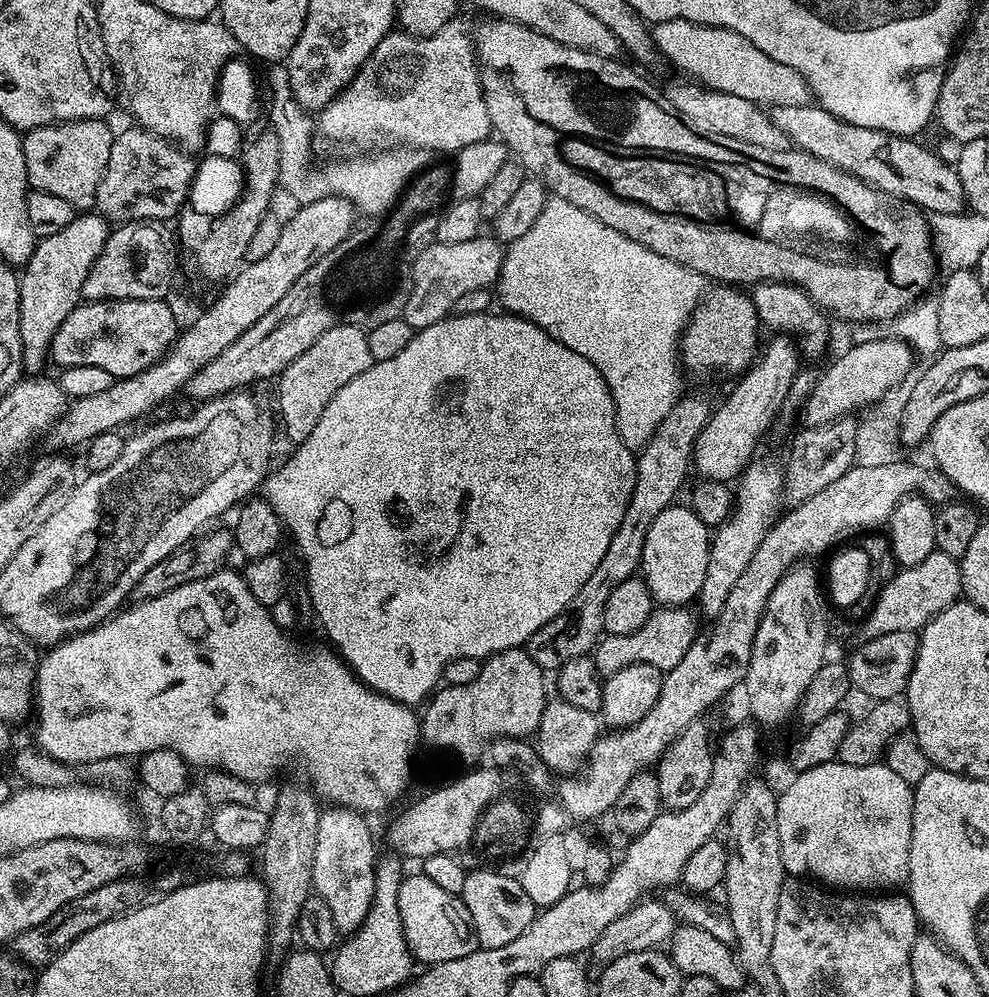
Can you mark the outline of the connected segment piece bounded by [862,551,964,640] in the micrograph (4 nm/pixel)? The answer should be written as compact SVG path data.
M931 552L922 562L918 562L918 566L900 568L896 575L886 582L863 621L863 639L894 634L894 630L916 632L925 624L929 624L942 610L961 599L963 590L960 561L950 558L950 554Z

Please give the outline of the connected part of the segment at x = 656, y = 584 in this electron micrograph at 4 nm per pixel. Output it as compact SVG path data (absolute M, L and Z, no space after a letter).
M687 506L662 510L662 514L650 522L646 546L642 546L640 572L657 605L688 606L699 597L702 581L706 579L709 543L709 525L702 523Z

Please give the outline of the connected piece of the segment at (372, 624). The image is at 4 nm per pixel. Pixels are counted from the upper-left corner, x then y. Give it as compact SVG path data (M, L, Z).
M496 310L479 312L478 314L462 314L457 316L449 314L444 319L434 322L430 326L419 329L413 335L410 346L402 350L394 358L375 361L364 371L358 374L322 410L322 418L318 418L318 426L314 426L314 434L306 438L306 442L295 445L292 457L281 466L280 469L269 471L263 485L262 492L266 497L268 505L280 515L280 523L285 529L292 531L292 536L296 539L296 544L300 547L300 552L304 555L304 568L308 571L308 596L312 599L312 608L316 611L316 616L320 619L320 624L324 627L324 632L328 635L327 643L331 645L335 652L347 662L352 673L360 679L367 688L373 688L375 692L381 692L383 696L389 696L391 700L398 701L399 704L409 706L423 705L437 691L441 683L441 676L444 667L454 659L470 658L483 661L492 655L493 652L505 652L511 648L518 648L527 645L529 638L534 635L546 622L553 620L558 614L565 612L570 606L570 602L586 586L586 578L598 570L598 562L602 562L602 554L606 554L610 547L610 538L614 538L614 530L618 530L618 522L622 522L622 514L626 514L626 506L630 506L630 494L634 490L634 452L620 441L620 435L616 429L616 413L611 407L600 408L600 392L602 396L602 381L600 372L582 354L570 350L570 346L562 346L546 330L539 328L533 320L527 316L513 316L503 314L499 316Z

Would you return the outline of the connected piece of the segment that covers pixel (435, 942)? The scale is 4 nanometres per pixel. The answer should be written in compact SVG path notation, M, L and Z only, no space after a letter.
M423 874L405 875L398 890L398 914L402 918L404 941L412 951L413 961L431 966L462 958L476 951L476 931L472 929L472 919L463 899L454 894L446 894L433 880Z

